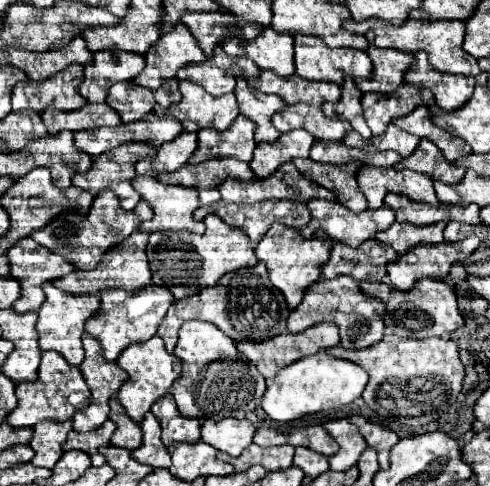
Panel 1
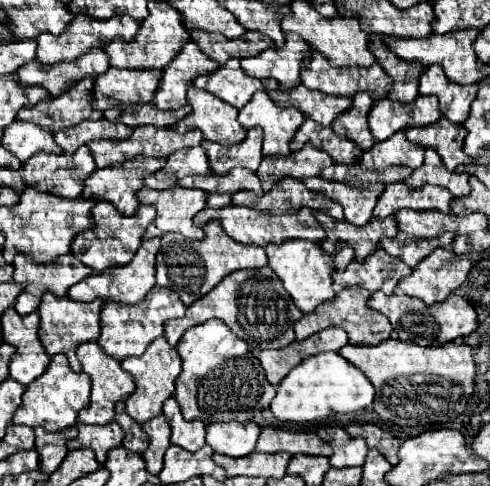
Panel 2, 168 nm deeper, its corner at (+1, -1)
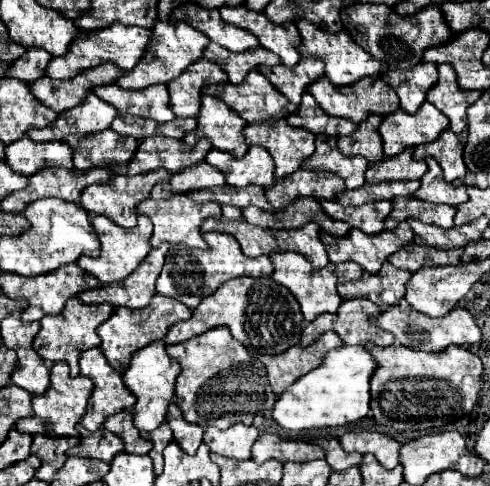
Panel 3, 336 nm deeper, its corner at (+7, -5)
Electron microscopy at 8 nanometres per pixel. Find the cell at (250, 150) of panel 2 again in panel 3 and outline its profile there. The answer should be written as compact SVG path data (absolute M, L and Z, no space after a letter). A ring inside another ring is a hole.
M250 147L242 159L236 159L226 151L212 149L206 161L218 171L222 171L226 183L234 187L246 187L248 183L270 187L274 183L272 155L268 155L264 147Z

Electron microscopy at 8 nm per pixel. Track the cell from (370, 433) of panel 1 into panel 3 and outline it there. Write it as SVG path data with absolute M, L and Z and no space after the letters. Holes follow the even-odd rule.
M350 431L340 437L340 445L344 451L352 453L372 453L386 469L396 467L398 461L398 451L400 443L388 435L382 433L372 433L372 431Z

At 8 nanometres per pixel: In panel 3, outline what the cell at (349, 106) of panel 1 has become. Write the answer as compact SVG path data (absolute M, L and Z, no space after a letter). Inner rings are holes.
M370 115L368 121L360 123L358 131L354 131L350 137L338 137L338 149L344 155L362 155L368 163L376 163L378 159L384 159L382 139L378 133L382 121L384 117Z

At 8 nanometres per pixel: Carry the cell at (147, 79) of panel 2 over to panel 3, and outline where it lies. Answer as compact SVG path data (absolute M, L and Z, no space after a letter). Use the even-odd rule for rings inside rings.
M104 85L104 87L96 87L94 91L96 95L100 95L100 99L114 105L120 115L128 113L128 115L148 117L158 123L174 119L166 85L148 87L144 91L126 91L118 85Z

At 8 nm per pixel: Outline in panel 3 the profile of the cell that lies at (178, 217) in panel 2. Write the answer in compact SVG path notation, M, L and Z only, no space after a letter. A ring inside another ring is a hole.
M172 195L170 199L164 201L154 201L154 199L144 199L138 209L140 215L148 215L154 223L154 235L152 235L152 247L160 247L162 243L186 243L188 247L198 247L204 249L206 241L202 239L200 225L208 217L222 217L222 209L218 203L194 203L188 199L188 195Z

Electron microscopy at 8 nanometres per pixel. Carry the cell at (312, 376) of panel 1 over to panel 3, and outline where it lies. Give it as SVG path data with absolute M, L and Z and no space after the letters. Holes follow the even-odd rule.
M344 345L342 349L334 349L330 351L322 365L316 367L314 371L310 371L308 375L300 377L296 383L292 383L276 401L274 405L274 421L284 427L284 429L292 429L292 431L302 431L302 429L322 429L322 427L340 427L340 425L348 425L354 423L358 419L364 419L370 411L370 379L376 373L376 361L372 359L372 355L360 347L348 347Z

